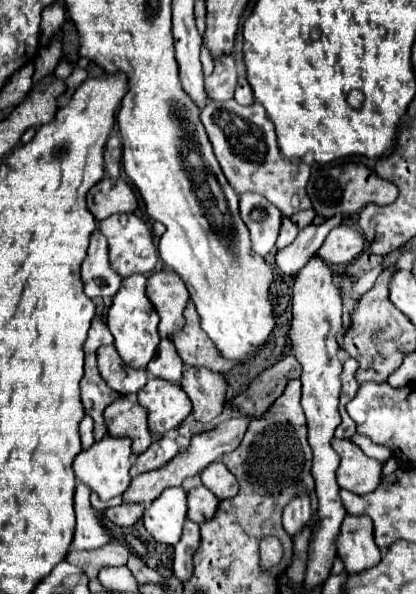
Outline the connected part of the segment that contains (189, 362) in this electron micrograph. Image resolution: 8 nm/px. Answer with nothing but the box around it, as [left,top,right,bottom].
[171,301,237,373]

